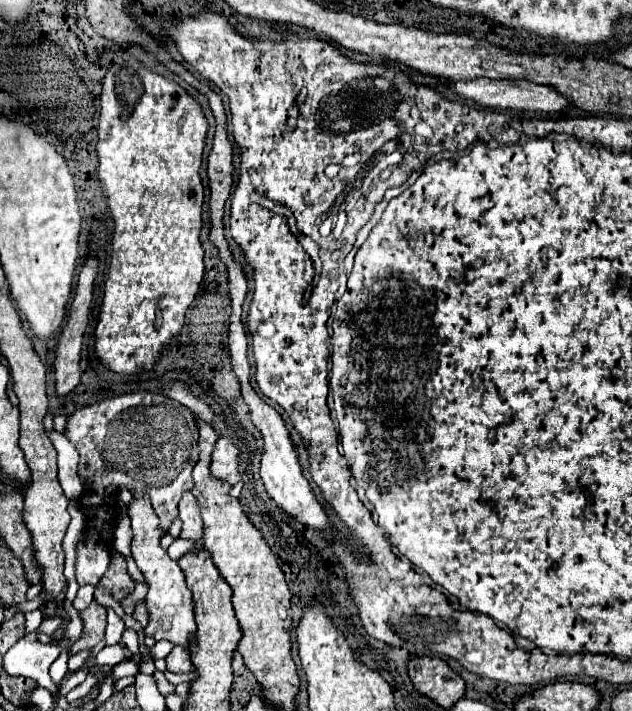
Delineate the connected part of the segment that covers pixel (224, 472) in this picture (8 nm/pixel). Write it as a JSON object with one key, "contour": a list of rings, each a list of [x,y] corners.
{"contour":[[[221,436],[217,440],[217,448],[213,452],[211,460],[211,472],[213,476],[219,476],[223,480],[229,480],[229,484],[237,484],[242,480],[243,473],[239,474],[239,456],[244,453],[239,450],[237,442],[229,436]]]}

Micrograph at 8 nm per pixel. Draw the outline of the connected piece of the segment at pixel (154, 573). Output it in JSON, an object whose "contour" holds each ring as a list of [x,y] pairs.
{"contour":[[[133,496],[127,516],[131,518],[131,528],[133,528],[133,540],[131,540],[131,556],[137,562],[139,570],[143,572],[149,592],[145,596],[145,604],[149,610],[149,626],[145,630],[145,644],[151,648],[159,640],[169,640],[175,646],[181,646],[189,652],[191,648],[191,638],[197,634],[197,624],[195,624],[195,610],[193,610],[193,596],[191,590],[185,584],[185,576],[177,560],[171,560],[167,550],[161,546],[161,538],[165,536],[161,522],[151,506],[151,496]]]}

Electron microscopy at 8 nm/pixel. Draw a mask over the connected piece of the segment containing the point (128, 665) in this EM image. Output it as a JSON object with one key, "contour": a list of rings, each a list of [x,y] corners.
{"contour":[[[129,660],[115,665],[113,671],[106,674],[106,676],[97,683],[97,687],[100,688],[107,677],[120,679],[126,676],[136,676],[140,671],[140,663],[141,662]]]}

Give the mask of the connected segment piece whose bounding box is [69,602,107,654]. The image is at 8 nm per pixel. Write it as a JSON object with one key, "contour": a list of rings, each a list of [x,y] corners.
{"contour":[[[93,602],[87,610],[81,612],[81,620],[83,620],[83,634],[81,640],[75,642],[69,648],[69,654],[77,654],[83,650],[93,648],[95,644],[99,644],[105,636],[105,626],[107,626],[107,612],[101,604]]]}

